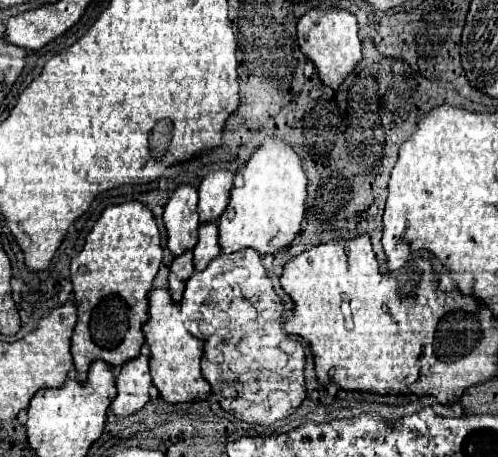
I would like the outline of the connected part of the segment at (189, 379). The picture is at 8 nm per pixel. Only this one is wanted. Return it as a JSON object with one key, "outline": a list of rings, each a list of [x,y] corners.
{"outline":[[[151,290],[149,322],[143,326],[143,334],[145,334],[145,342],[151,350],[149,366],[151,366],[153,384],[159,390],[159,396],[167,404],[207,400],[211,394],[211,386],[205,382],[203,374],[201,374],[203,342],[187,332],[179,306],[171,300],[169,290]]]}

